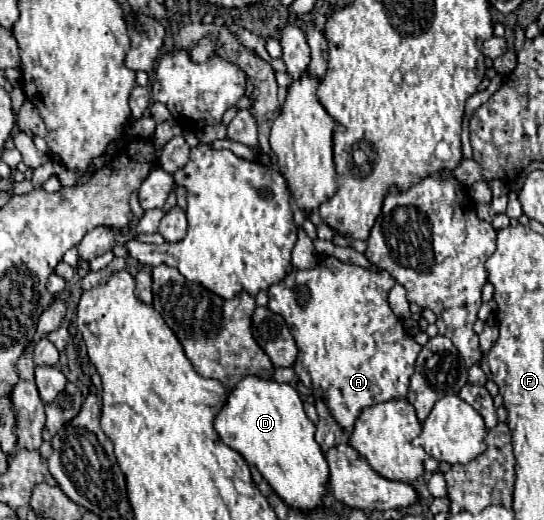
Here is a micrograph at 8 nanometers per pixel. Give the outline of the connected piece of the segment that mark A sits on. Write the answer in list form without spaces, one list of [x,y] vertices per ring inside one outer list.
[[[321,257],[315,267],[293,269],[289,277],[269,289],[269,309],[285,319],[299,347],[299,357],[293,365],[297,377],[315,395],[323,397],[335,421],[345,431],[353,431],[353,425],[365,407],[405,399],[409,391],[409,377],[413,375],[421,345],[417,345],[413,337],[405,333],[402,319],[391,311],[387,294],[393,285],[395,281],[385,269],[371,271],[357,265],[347,265],[335,257]]]

